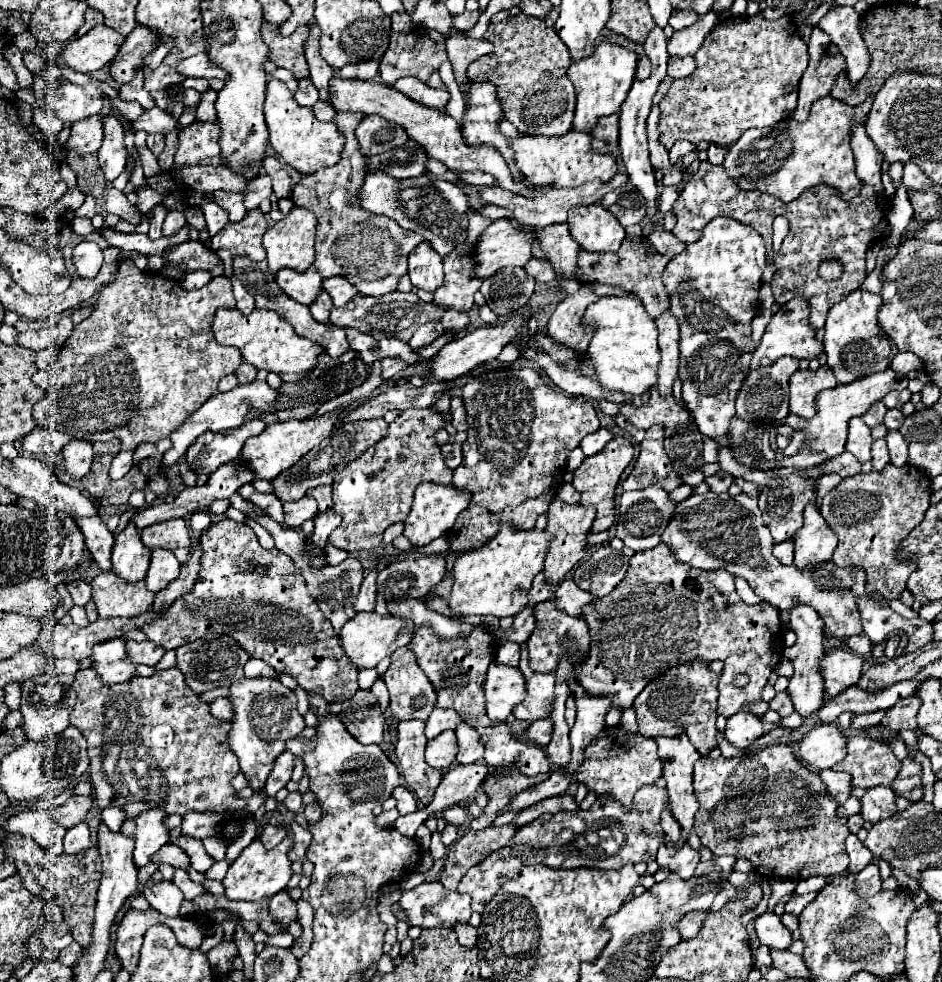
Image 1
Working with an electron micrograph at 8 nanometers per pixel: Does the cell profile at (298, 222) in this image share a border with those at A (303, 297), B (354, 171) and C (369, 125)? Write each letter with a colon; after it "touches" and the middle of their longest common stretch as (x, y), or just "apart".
A: touches (293, 269)
B: touches (315, 228)
C: apart

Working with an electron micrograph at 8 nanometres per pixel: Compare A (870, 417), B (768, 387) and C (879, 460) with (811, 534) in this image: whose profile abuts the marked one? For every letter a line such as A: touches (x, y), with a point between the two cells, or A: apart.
A: apart
B: apart
C: apart

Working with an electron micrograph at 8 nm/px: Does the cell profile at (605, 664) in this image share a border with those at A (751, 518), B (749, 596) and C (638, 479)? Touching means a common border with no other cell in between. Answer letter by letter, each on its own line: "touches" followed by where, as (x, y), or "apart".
A: touches (691, 565)
B: touches (740, 596)
C: apart

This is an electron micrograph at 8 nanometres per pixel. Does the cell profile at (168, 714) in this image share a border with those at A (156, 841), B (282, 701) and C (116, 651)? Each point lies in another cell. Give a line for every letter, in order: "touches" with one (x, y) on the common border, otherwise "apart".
A: touches (147, 811)
B: touches (230, 748)
C: touches (107, 683)

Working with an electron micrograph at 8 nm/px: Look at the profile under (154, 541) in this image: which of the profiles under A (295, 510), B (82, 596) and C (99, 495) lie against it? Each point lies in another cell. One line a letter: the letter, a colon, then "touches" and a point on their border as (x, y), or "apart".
A: apart
B: apart
C: apart

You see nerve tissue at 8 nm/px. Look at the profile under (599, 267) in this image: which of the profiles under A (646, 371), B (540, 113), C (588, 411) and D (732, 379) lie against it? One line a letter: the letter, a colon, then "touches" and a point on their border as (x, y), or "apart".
A: touches (642, 305)
B: apart
C: apart
D: touches (663, 284)

